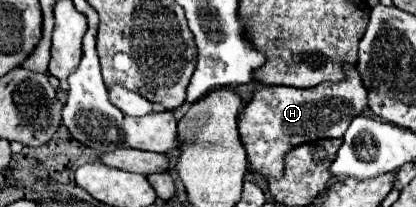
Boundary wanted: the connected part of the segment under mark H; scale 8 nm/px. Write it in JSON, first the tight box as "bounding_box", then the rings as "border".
{"bounding_box":[238,63,368,177],"border":[[[344,63],[344,79],[338,83],[320,83],[312,89],[264,85],[254,93],[252,101],[242,111],[238,129],[252,169],[264,177],[282,177],[282,157],[290,147],[316,139],[342,137],[350,121],[364,111],[368,111],[368,91],[360,79],[356,65]]]}

